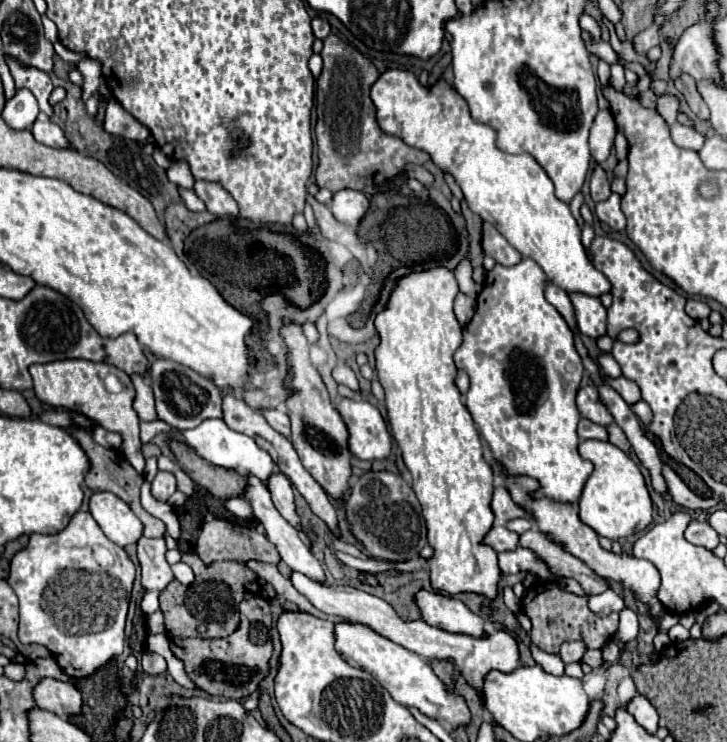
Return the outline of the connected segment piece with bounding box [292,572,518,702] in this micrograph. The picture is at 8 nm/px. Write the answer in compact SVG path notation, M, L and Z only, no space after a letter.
M292 572L292 584L300 594L304 594L324 614L338 614L338 616L342 616L350 622L364 624L364 626L372 628L374 632L382 634L384 638L388 638L388 640L404 646L406 650L422 656L428 662L452 660L454 670L466 678L466 682L478 692L482 702L484 702L482 684L484 684L486 672L490 672L490 670L512 672L514 668L518 668L518 646L516 646L516 640L510 638L510 634L506 630L496 630L492 634L486 632L484 638L472 638L472 636L466 636L466 634L452 634L452 632L444 632L440 628L428 626L424 620L404 622L402 618L396 616L394 608L388 602L384 602L384 600L380 600L380 598L368 594L368 592L350 588L350 586L318 584L318 582L312 582L310 578L306 578L300 572Z

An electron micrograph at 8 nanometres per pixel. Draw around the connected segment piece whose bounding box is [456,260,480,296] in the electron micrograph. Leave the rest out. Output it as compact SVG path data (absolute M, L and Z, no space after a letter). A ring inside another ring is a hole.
M464 260L464 262L458 266L458 270L456 270L456 280L458 280L458 286L460 286L460 290L462 290L464 294L468 294L468 296L476 296L476 294L480 292L480 286L472 282L470 274L472 274L470 260Z

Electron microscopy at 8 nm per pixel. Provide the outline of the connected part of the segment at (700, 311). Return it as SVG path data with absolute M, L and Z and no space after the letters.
M688 300L686 302L686 314L694 320L704 320L704 318L708 318L710 308L708 308L708 304L704 304L700 300Z

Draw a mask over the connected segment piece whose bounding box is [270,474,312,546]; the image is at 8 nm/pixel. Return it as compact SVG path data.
M272 474L272 476L270 476L270 494L272 494L272 502L274 502L276 510L298 530L302 542L304 542L306 546L312 546L312 538L302 530L300 516L296 514L292 484L290 484L290 480L288 480L284 474Z

